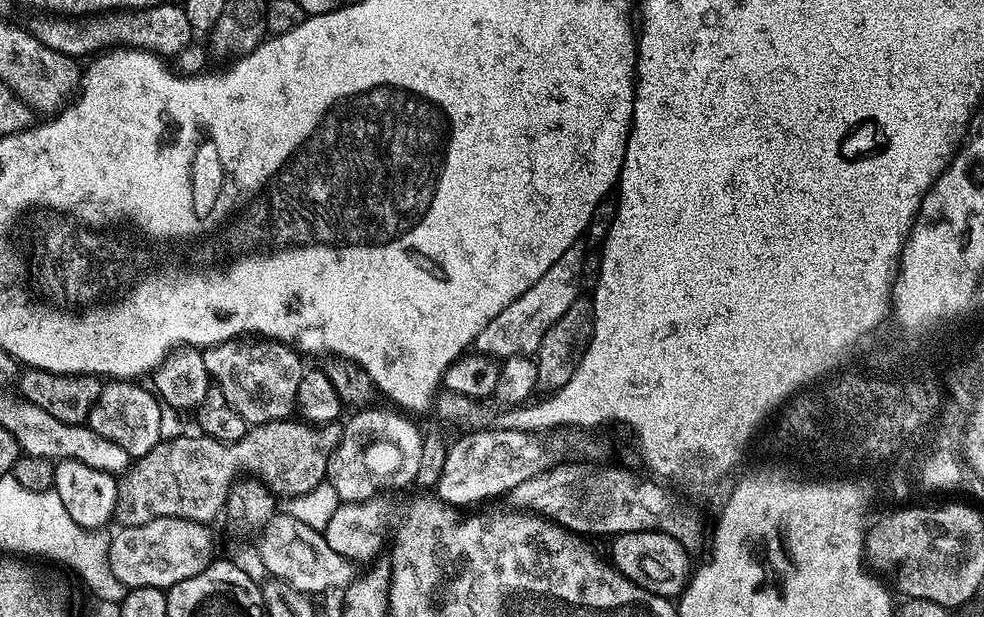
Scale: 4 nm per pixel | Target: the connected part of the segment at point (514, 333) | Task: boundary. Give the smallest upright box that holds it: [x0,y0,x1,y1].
[474,246,586,358]

